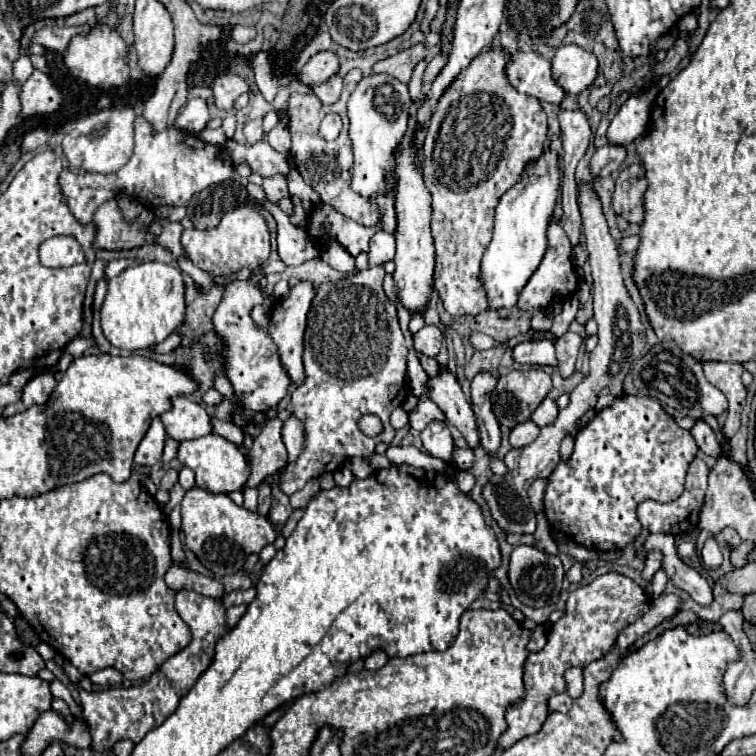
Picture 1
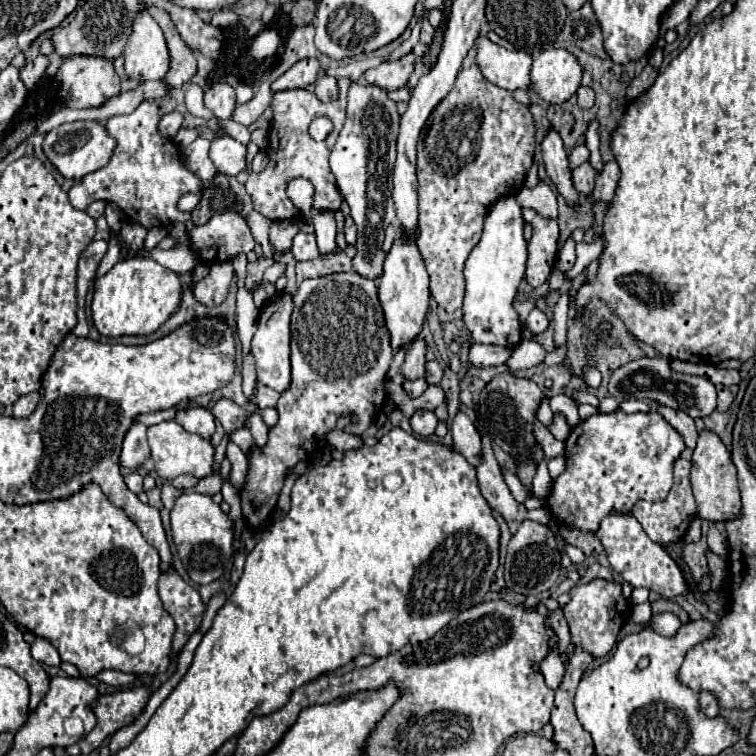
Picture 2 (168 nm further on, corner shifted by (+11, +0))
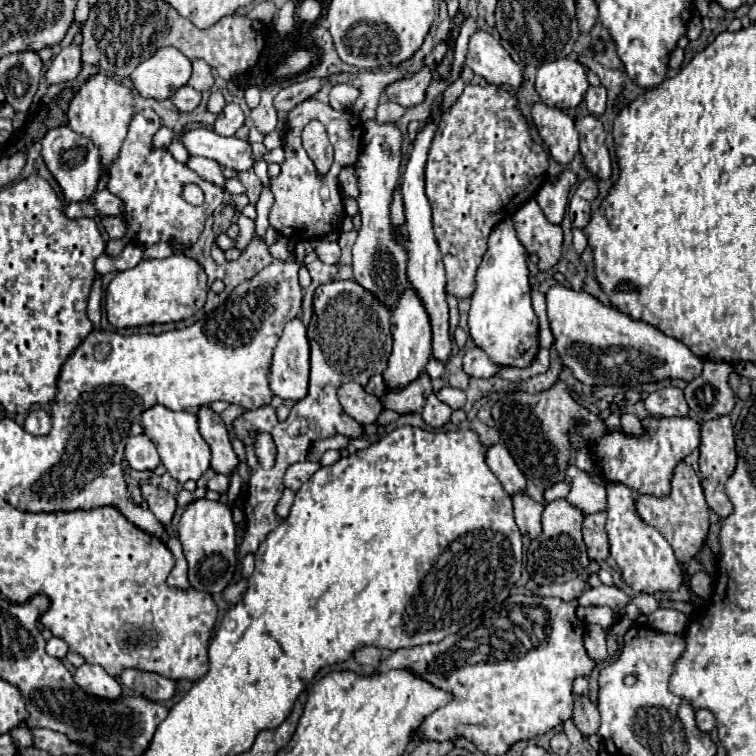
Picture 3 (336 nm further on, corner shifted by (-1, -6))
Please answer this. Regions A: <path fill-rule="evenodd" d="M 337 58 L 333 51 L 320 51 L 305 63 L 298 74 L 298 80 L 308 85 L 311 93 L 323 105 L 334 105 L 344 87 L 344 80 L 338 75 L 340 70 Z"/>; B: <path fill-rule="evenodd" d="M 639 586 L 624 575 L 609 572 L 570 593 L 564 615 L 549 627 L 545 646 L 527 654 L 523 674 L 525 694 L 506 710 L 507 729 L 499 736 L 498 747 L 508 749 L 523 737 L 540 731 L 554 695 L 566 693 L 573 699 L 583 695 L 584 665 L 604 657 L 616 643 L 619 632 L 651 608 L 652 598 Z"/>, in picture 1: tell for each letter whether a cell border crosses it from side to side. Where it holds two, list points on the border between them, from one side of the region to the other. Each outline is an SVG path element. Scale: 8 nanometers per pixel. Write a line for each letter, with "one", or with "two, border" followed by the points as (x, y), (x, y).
A: two, border (337, 75), (335, 74), (322, 82), (308, 85)
B: two, border (583, 665), (575, 665), (564, 674), (566, 692)

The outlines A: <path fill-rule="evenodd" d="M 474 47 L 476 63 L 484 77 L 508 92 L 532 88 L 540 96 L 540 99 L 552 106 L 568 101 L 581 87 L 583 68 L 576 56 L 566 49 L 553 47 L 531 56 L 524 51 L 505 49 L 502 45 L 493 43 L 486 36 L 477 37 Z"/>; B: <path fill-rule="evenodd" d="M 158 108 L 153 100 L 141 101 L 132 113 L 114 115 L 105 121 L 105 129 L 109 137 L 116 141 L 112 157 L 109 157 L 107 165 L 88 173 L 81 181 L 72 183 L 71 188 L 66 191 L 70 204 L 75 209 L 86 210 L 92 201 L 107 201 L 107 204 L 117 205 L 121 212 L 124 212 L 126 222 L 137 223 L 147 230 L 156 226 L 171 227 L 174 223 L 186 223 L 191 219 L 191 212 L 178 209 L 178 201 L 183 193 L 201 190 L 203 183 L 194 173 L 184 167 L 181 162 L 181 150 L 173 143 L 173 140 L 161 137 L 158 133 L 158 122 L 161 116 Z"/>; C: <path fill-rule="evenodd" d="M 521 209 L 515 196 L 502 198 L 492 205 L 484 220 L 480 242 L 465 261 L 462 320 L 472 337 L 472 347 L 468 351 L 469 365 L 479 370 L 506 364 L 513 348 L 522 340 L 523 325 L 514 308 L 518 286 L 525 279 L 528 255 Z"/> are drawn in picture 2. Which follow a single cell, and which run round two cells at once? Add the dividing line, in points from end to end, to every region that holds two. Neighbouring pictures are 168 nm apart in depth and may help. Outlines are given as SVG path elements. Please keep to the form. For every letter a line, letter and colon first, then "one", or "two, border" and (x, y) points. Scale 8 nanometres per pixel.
A: two, border (533, 56), (529, 68), (531, 87)
B: one
C: two, border (472, 343), (498, 344), (511, 350)

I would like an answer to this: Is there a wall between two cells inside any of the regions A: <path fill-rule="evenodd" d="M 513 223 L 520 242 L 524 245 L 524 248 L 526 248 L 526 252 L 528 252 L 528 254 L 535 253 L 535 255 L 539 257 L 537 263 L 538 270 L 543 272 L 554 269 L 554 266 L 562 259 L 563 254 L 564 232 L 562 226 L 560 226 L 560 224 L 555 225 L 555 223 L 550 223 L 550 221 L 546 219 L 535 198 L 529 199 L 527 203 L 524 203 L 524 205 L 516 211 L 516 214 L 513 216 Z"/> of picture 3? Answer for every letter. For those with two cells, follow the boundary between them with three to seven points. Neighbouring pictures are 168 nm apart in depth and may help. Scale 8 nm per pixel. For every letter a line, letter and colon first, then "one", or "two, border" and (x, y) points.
A: one

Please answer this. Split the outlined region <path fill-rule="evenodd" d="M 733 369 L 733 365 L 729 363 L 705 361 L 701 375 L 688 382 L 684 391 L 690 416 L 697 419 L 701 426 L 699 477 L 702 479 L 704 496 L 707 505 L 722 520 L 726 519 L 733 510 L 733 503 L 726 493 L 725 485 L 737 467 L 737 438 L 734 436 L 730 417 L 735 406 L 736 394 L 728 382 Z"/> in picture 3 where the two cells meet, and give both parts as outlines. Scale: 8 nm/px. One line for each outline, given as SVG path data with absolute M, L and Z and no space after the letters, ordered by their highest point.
M705 361L701 375L686 385L684 392L690 416L699 423L717 419L733 411L736 394L728 382L733 369L733 365L729 363Z
M730 414L700 423L701 442L699 446L699 477L702 479L704 496L710 509L724 520L732 513L733 503L728 497L725 485L737 467L737 438L734 436Z

